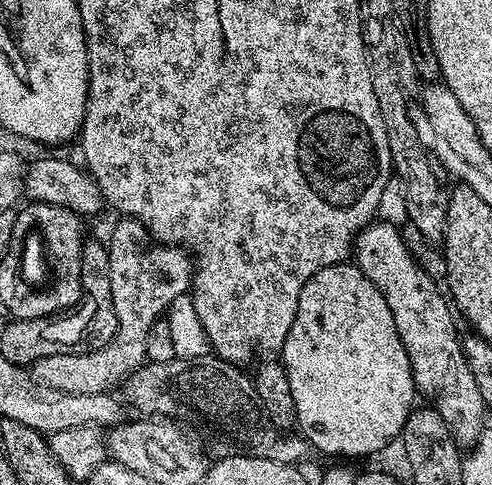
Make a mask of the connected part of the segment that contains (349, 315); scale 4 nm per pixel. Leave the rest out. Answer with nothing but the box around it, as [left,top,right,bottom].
[280,264,415,458]

